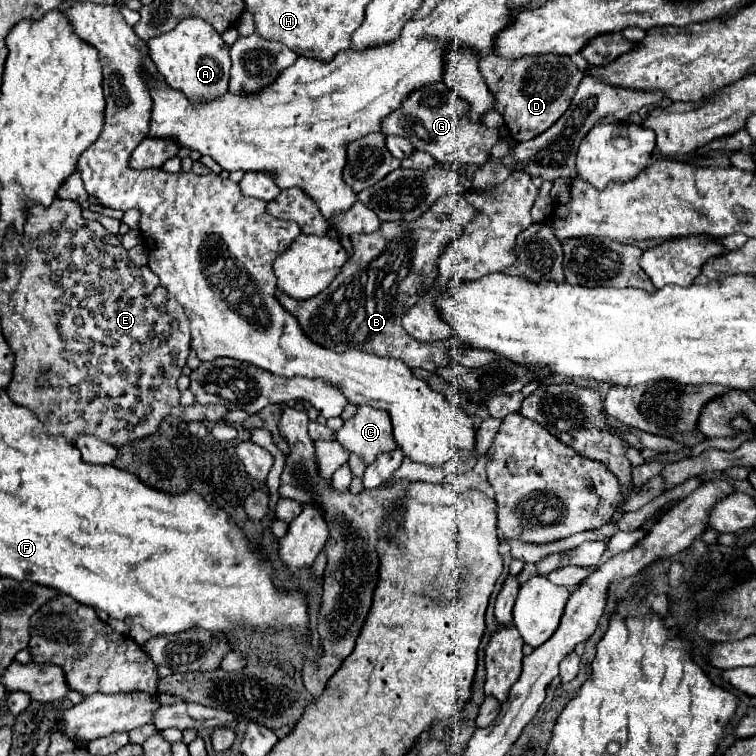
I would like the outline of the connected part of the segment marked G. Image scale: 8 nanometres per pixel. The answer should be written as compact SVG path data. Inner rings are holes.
M444 82L424 86L416 90L386 122L382 122L384 134L404 136L416 150L428 152L440 164L476 164L482 166L498 142L498 130L470 122L470 104L454 94Z

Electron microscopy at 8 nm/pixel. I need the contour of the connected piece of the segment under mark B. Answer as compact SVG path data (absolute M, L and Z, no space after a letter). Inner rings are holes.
M444 194L438 198L430 210L426 210L420 218L414 222L382 222L380 228L372 234L354 234L352 236L352 258L346 262L342 272L332 280L332 284L308 300L296 300L286 294L278 294L278 302L298 320L302 332L312 340L318 342L324 348L332 348L334 352L348 352L348 350L360 350L376 356L386 358L400 358L410 368L424 368L430 372L436 372L440 366L450 364L450 350L458 344L456 340L438 340L438 342L418 342L402 328L402 316L408 308L412 308L420 294L434 286L434 280L438 276L436 260L442 254L442 248L446 248L464 228L466 222L474 218L476 210L468 206L464 194Z

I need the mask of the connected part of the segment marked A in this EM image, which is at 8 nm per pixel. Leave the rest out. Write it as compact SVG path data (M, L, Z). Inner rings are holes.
M186 18L174 30L152 38L148 42L148 50L166 84L184 92L192 102L226 94L230 78L230 54L226 42L208 22L200 18Z

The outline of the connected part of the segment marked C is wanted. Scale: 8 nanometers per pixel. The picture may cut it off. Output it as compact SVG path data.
M358 406L356 416L344 422L336 432L336 438L346 450L362 456L366 464L374 462L378 454L396 448L390 414L372 406Z

